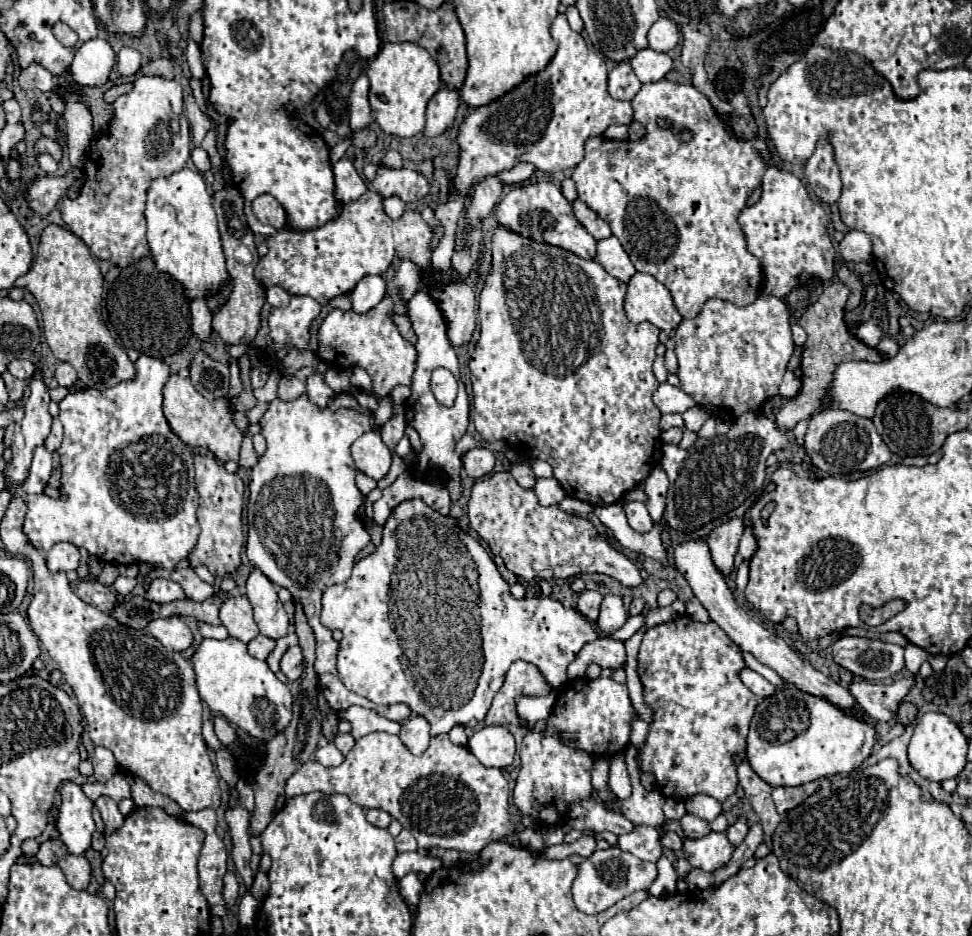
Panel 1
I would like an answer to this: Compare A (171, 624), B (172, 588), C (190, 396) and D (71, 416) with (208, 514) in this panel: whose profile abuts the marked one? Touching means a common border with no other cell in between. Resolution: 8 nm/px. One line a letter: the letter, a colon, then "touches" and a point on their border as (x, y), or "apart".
A: apart
B: apart
C: touches (215, 458)
D: touches (196, 507)

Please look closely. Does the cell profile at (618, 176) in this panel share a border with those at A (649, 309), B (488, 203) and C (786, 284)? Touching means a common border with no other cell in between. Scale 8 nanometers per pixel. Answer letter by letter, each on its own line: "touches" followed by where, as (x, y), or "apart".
A: touches (666, 288)
B: apart
C: touches (748, 249)

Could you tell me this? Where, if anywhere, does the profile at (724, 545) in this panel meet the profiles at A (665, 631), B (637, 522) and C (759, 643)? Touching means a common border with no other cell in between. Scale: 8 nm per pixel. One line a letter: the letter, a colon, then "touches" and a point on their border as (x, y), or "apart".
A: apart
B: apart
C: touches (712, 559)

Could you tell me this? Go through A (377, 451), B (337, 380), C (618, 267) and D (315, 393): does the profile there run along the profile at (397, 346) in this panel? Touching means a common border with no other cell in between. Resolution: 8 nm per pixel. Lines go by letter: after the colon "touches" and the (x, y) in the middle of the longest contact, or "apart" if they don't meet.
A: apart
B: touches (337, 369)
C: apart
D: touches (325, 363)

